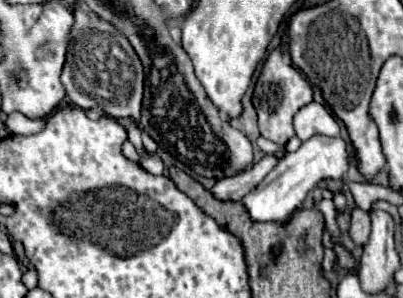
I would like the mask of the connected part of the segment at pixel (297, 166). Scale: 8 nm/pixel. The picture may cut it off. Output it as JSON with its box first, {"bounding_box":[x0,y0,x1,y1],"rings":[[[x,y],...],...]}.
{"bounding_box":[241,135,349,221],"rings":[[[313,135],[313,139],[303,141],[297,151],[285,153],[277,167],[251,193],[247,193],[241,203],[247,207],[253,221],[285,221],[295,209],[301,207],[307,193],[315,189],[321,179],[341,179],[347,169],[349,151],[345,139]]]}

